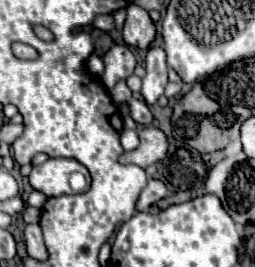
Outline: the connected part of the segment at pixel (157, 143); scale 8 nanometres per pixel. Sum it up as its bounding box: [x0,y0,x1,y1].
[119,125,169,167]

